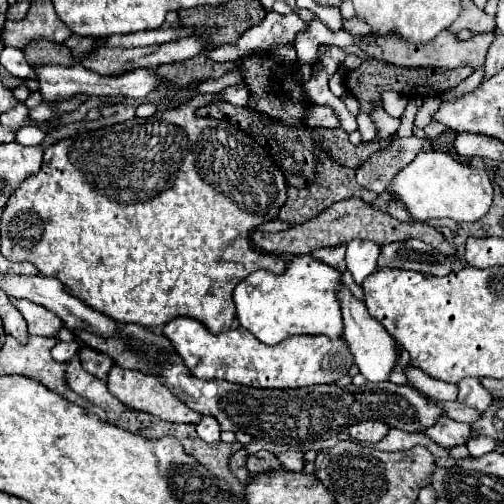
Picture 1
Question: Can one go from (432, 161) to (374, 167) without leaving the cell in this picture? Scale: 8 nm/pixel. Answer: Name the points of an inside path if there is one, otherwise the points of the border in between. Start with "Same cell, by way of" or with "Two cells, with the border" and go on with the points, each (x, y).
Two cells, with the border (386, 191), (393, 176), (401, 168), (407, 166), (409, 162), (412, 162), (417, 154), (422, 152)

